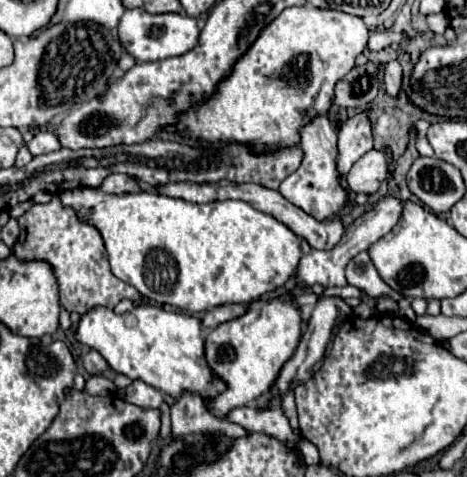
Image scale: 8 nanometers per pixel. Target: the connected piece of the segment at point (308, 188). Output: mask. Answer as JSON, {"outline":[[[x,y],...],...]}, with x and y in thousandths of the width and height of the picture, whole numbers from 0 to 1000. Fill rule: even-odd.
{"outline":[[[679,241],[640,270],[640,283],[645,283],[645,308],[653,321],[649,342],[632,363],[623,363],[597,388],[597,405],[627,430],[645,434],[657,451],[675,455],[679,463],[692,463],[692,459],[713,455],[743,421],[743,405],[734,400],[726,371],[722,371],[722,354],[717,354],[722,275],[713,270],[704,241]]]}

